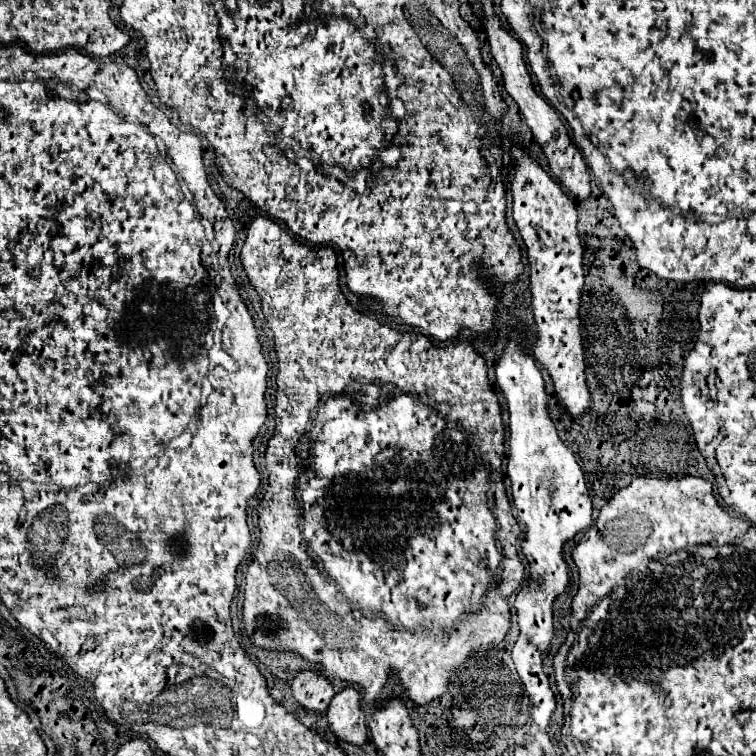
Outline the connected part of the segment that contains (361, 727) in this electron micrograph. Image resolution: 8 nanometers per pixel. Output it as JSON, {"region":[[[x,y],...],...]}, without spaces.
{"region":[[[347,686],[331,698],[331,704],[327,710],[329,726],[335,732],[335,736],[357,746],[367,742],[365,714],[361,710],[359,698],[361,698],[359,692]]]}

